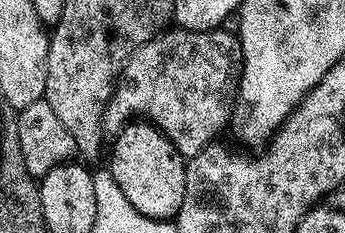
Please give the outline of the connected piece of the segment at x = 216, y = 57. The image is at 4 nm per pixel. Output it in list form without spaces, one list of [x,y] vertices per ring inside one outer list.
[[[166,29],[157,37],[149,39],[140,49],[130,54],[122,64],[121,72],[114,84],[114,92],[106,103],[106,115],[102,129],[113,137],[135,117],[145,117],[172,141],[172,145],[183,157],[193,157],[211,146],[222,131],[222,126],[232,119],[232,108],[236,103],[238,76],[242,73],[242,45],[233,30],[184,31]]]

